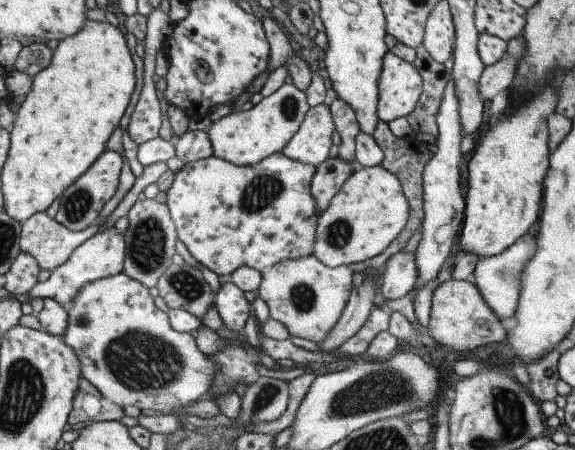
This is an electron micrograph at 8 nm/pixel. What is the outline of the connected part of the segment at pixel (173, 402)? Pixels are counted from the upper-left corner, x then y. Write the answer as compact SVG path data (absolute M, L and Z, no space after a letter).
M118 273L111 277L106 277L97 281L90 281L77 292L68 313L68 324L63 334L63 341L66 346L72 348L77 354L81 366L81 376L93 384L108 402L114 402L118 406L136 406L140 410L150 408L150 410L160 410L164 414L169 414L175 409L181 410L200 399L209 396L209 391L213 386L216 373L221 370L221 366L210 356L205 355L196 345L196 338L192 333L181 333L172 328L169 316L166 312L158 309L154 303L154 298L148 289L136 279L130 278L127 274Z

